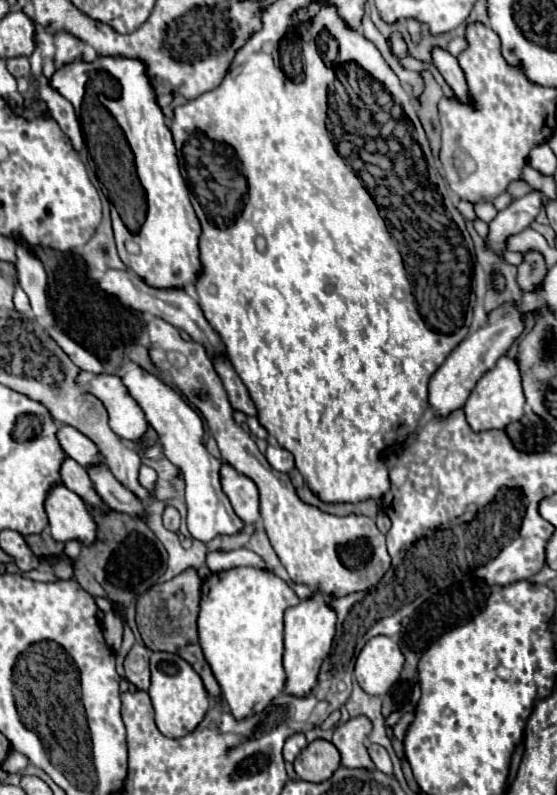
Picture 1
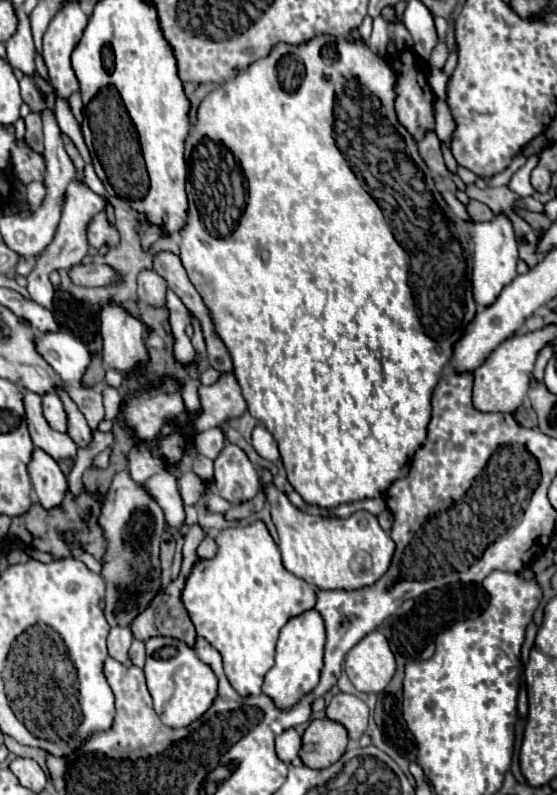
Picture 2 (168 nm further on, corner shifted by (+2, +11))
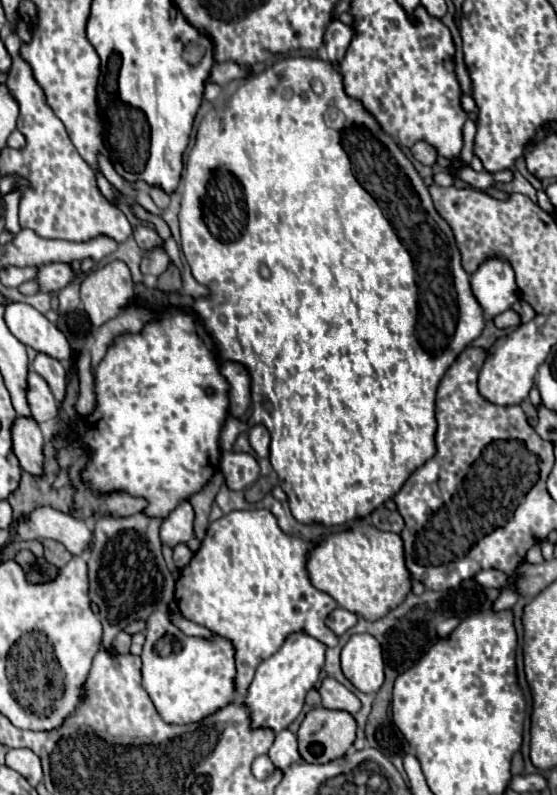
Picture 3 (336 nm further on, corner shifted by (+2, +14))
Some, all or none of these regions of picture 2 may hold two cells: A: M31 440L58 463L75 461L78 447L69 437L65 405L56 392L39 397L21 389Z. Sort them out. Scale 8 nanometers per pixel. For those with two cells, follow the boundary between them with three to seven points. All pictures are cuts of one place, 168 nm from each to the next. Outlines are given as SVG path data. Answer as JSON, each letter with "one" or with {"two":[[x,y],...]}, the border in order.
{"A":{"two":[[42,397],[42,413],[46,422],[53,429],[67,433]]}}

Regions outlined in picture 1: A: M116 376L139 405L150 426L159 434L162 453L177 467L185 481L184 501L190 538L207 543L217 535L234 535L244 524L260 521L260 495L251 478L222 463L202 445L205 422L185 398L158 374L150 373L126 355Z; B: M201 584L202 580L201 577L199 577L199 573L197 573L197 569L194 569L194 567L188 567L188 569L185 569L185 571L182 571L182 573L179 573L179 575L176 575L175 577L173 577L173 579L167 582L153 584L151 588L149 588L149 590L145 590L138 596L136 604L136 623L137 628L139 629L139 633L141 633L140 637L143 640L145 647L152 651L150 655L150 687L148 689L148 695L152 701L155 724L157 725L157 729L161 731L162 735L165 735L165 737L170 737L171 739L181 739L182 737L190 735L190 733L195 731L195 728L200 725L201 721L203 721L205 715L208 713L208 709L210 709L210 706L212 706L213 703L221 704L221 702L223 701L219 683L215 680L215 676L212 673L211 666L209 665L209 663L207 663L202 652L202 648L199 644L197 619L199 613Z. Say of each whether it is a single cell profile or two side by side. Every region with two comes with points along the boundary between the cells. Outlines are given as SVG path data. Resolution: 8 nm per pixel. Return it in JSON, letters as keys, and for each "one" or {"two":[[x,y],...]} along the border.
{"A":{"two":[[222,463],[220,465],[220,487],[229,501],[232,510],[243,524]]},"B":{"two":[[152,652],[168,651],[182,656],[198,674],[213,702]]}}

